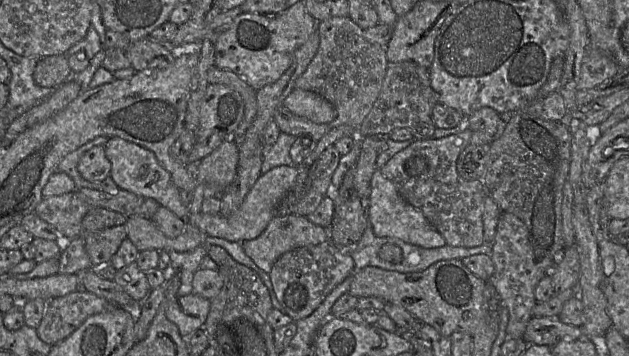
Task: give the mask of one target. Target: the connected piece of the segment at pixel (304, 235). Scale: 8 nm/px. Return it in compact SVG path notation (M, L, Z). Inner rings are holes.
M291 214L275 215L257 238L241 244L256 266L269 273L284 253L328 240L328 228L312 223L307 216Z

